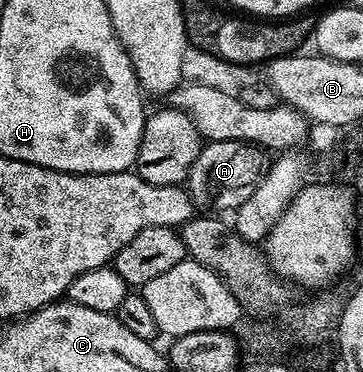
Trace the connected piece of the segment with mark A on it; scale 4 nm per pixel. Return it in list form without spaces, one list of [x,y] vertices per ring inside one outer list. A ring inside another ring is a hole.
[[[211,141],[201,146],[201,153],[189,168],[187,188],[194,206],[205,211],[236,211],[253,194],[267,168],[267,153],[260,145],[247,141]]]

